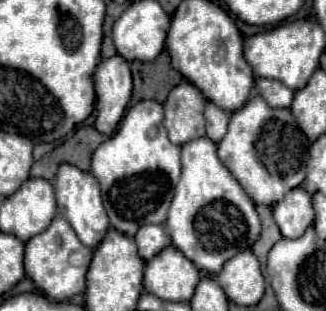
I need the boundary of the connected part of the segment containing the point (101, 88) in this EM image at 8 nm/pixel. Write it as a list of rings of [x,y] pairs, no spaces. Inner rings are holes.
[[[121,55],[103,59],[95,69],[95,95],[97,95],[97,119],[95,129],[105,135],[113,135],[125,107],[131,99],[131,71],[129,63]]]

